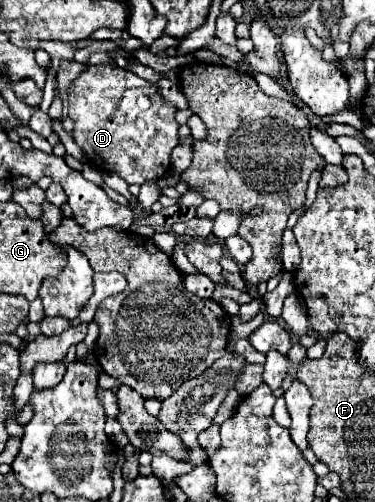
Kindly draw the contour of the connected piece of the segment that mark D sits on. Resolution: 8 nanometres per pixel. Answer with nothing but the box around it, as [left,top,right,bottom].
[67,63,179,183]

